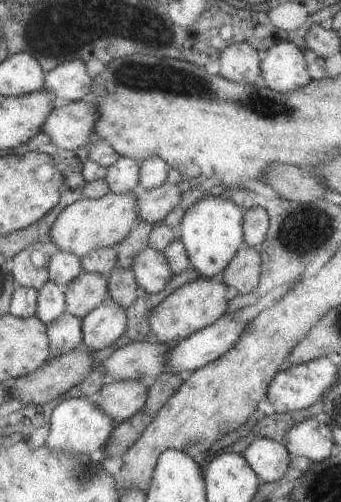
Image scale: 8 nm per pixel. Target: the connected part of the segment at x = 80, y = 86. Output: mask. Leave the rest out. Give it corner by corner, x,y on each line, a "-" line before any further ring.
64,61
43,77
46,91
52,91
56,98
74,102
89,97
91,79
82,61

